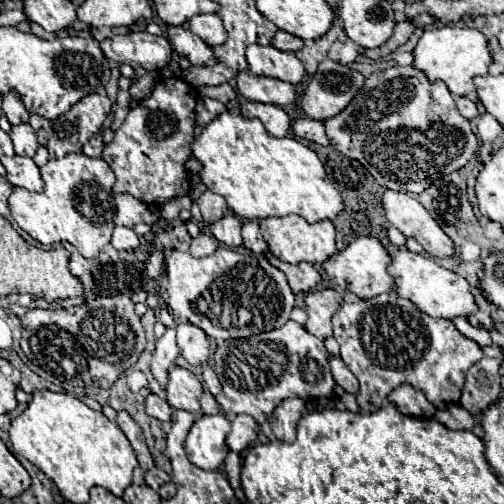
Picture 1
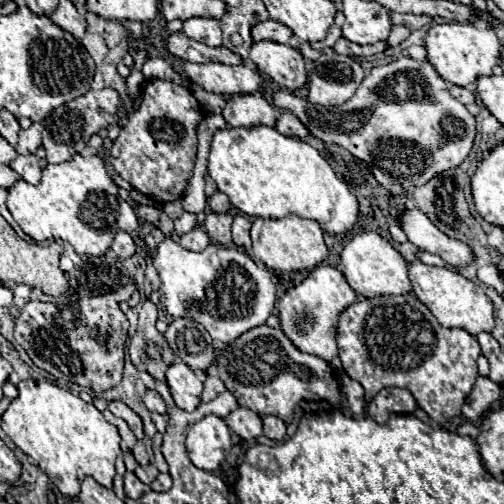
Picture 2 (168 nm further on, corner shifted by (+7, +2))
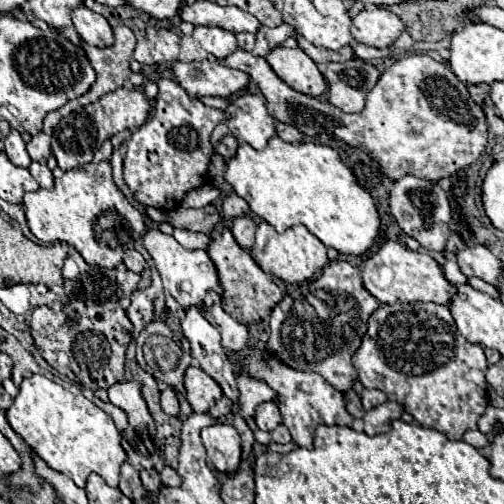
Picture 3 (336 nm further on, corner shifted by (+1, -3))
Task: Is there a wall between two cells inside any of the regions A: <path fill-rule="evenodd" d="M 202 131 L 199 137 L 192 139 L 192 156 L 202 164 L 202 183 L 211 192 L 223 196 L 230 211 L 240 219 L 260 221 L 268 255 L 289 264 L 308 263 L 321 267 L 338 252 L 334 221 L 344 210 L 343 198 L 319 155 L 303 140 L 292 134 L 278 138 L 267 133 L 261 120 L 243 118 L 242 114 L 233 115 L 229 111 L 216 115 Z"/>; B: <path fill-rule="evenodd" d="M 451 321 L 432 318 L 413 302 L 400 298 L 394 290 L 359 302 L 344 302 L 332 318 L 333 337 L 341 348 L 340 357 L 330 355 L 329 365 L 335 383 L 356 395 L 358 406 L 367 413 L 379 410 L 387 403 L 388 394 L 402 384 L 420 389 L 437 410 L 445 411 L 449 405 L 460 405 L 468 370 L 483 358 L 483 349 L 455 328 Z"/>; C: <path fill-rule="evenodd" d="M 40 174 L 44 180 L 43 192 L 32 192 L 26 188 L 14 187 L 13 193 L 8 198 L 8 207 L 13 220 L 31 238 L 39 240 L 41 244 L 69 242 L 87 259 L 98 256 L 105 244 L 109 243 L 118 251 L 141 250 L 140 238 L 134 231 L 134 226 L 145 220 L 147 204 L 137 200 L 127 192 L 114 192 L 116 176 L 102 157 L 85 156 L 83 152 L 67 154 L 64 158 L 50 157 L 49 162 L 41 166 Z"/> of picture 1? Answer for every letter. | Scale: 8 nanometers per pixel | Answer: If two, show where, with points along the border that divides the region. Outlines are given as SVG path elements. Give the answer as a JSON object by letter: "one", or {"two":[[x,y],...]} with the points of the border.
{"A":{"two":[[259,220],[265,217],[297,213],[309,222],[320,219],[330,219],[333,221]]},"B":{"two":[[340,356],[346,367],[358,381],[359,389],[356,395]]},"C":{"two":[[133,228],[117,225],[113,229],[110,242]]}}

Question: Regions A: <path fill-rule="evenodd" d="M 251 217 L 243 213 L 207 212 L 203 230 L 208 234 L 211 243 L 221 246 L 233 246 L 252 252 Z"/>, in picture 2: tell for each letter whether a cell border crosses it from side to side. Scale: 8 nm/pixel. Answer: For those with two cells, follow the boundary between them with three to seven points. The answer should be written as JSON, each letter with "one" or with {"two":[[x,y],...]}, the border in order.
{"A":{"two":[[233,214],[231,223],[233,244]]}}

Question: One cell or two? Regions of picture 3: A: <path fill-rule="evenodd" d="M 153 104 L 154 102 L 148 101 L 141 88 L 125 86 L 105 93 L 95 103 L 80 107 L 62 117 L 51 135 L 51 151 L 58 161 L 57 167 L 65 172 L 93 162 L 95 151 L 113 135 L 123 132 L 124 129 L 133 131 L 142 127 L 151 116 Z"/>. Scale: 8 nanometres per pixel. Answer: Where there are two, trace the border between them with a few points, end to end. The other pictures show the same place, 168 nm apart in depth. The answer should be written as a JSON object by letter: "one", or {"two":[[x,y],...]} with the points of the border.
{"A":"one"}

